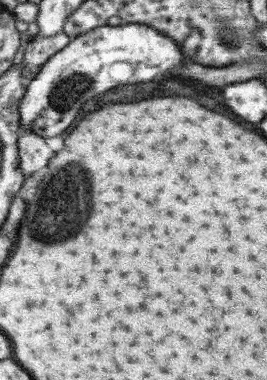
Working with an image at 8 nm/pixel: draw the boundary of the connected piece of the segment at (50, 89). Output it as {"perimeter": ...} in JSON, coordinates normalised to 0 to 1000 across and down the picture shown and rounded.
{"perimeter":[[[457,58],[446,68],[356,74],[333,87],[273,97],[270,111],[236,134],[176,158],[135,205],[109,211],[94,258],[82,261],[79,282],[67,287],[82,300],[79,337],[90,334],[97,345],[135,350],[169,366],[228,358],[258,329],[273,329],[318,266],[348,261],[352,250],[378,250],[386,239],[401,245],[423,229],[468,218],[573,213],[596,192],[633,192],[700,166],[715,166],[715,153],[689,142],[667,111],[566,68]]]}

